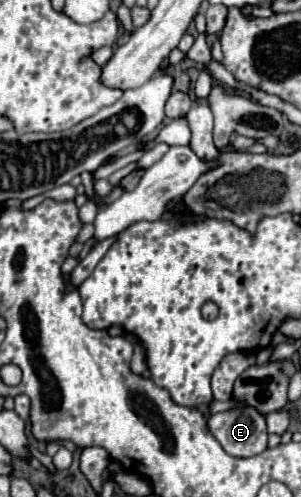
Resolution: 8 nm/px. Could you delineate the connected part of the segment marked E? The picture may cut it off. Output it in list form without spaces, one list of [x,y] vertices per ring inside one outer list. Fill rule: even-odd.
[[[238,406],[212,414],[208,428],[230,456],[256,456],[268,448],[266,416],[254,408]]]

